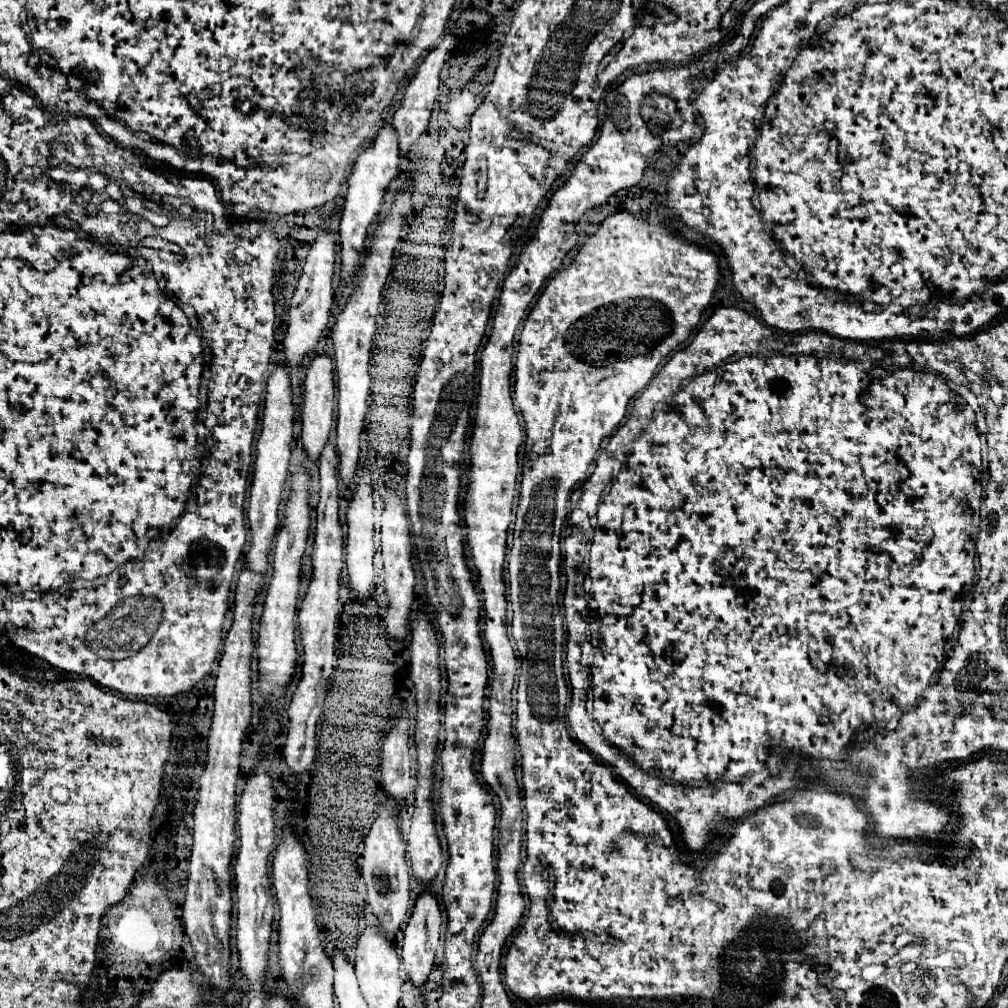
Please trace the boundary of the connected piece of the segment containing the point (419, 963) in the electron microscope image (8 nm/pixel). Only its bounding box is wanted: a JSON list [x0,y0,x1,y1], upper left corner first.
[403,892,441,988]

